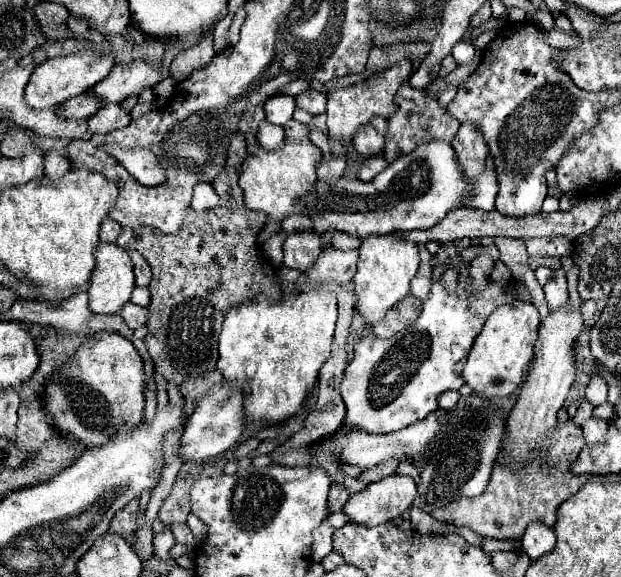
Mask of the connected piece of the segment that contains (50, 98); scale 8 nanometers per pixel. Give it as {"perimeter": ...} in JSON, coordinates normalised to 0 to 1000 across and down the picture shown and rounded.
{"perimeter":[[[151,88],[77,102],[58,116],[58,127],[52,127],[45,154],[42,154],[42,175],[45,175],[45,182],[52,182],[52,189],[74,189],[74,185],[97,182],[129,161],[138,161],[155,144],[171,137],[174,127],[184,120],[184,113],[187,113],[187,106],[180,95],[151,92]]]}

